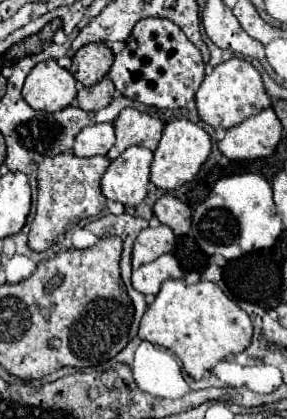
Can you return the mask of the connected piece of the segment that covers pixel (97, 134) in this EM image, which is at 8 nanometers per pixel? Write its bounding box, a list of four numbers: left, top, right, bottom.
[73,124,115,158]

